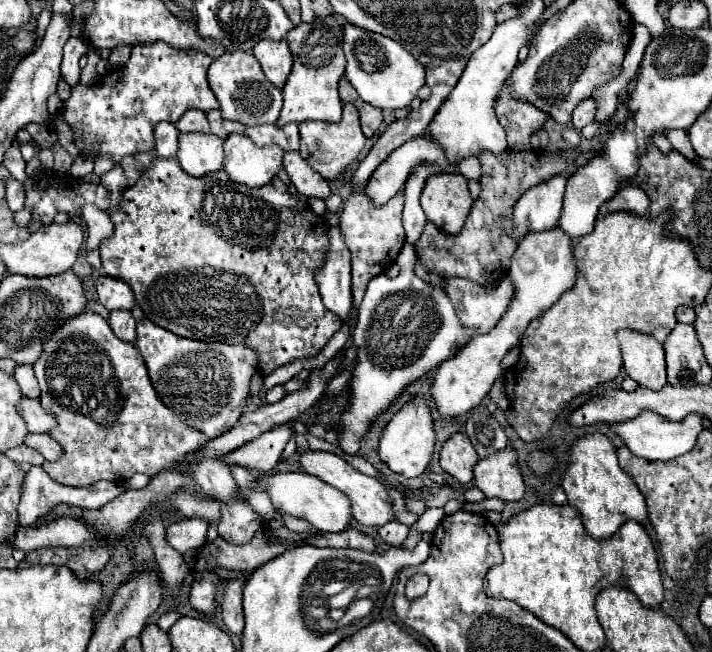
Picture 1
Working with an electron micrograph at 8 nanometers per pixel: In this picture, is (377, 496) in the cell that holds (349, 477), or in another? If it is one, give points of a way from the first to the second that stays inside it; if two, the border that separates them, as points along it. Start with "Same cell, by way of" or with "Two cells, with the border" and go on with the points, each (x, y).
Same cell, by way of (362, 491)

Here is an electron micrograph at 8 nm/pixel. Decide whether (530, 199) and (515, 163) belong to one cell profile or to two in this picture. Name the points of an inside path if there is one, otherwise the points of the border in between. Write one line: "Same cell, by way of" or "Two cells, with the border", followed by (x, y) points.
Two cells, with the border (508, 215), (510, 214), (510, 209), (514, 206), (514, 201), (517, 201), (518, 197), (521, 197), (525, 190), (552, 179)

